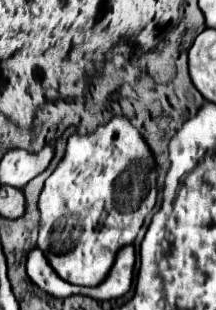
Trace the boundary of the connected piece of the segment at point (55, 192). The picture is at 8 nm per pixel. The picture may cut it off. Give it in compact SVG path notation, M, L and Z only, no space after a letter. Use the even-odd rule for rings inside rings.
M114 116L90 134L72 134L64 158L38 198L38 248L62 280L98 286L106 280L120 248L136 240L144 218L156 206L156 196L158 168L154 154L128 116Z

